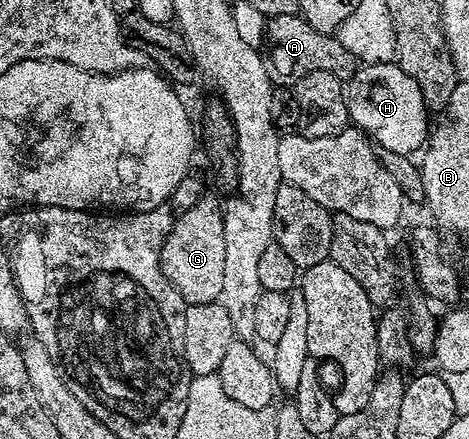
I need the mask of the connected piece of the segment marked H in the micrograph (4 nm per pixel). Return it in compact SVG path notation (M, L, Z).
M398 63L360 66L355 76L346 80L345 94L350 122L378 146L411 157L415 155L415 150L418 152L426 144L429 138L429 112L423 100L423 91Z

